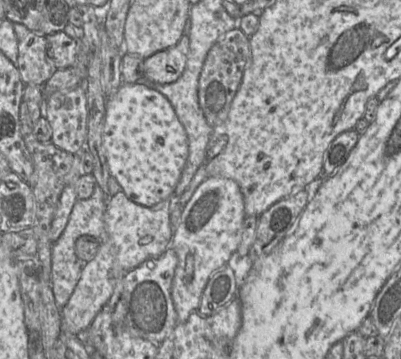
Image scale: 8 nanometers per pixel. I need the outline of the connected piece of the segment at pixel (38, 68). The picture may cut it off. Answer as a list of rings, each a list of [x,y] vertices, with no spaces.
[[[33,32],[19,41],[16,67],[24,85],[41,87],[59,70],[48,57],[46,45],[46,37]]]

